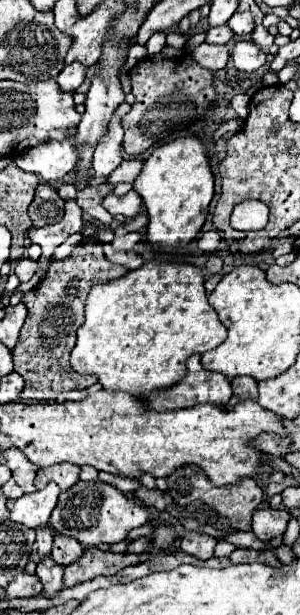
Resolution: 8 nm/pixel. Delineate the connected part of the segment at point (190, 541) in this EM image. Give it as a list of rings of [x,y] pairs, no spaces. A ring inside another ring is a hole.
[[[187,531],[181,539],[181,551],[187,555],[193,555],[197,559],[211,559],[213,557],[213,549],[215,549],[217,541],[209,535],[199,535],[193,531]]]

